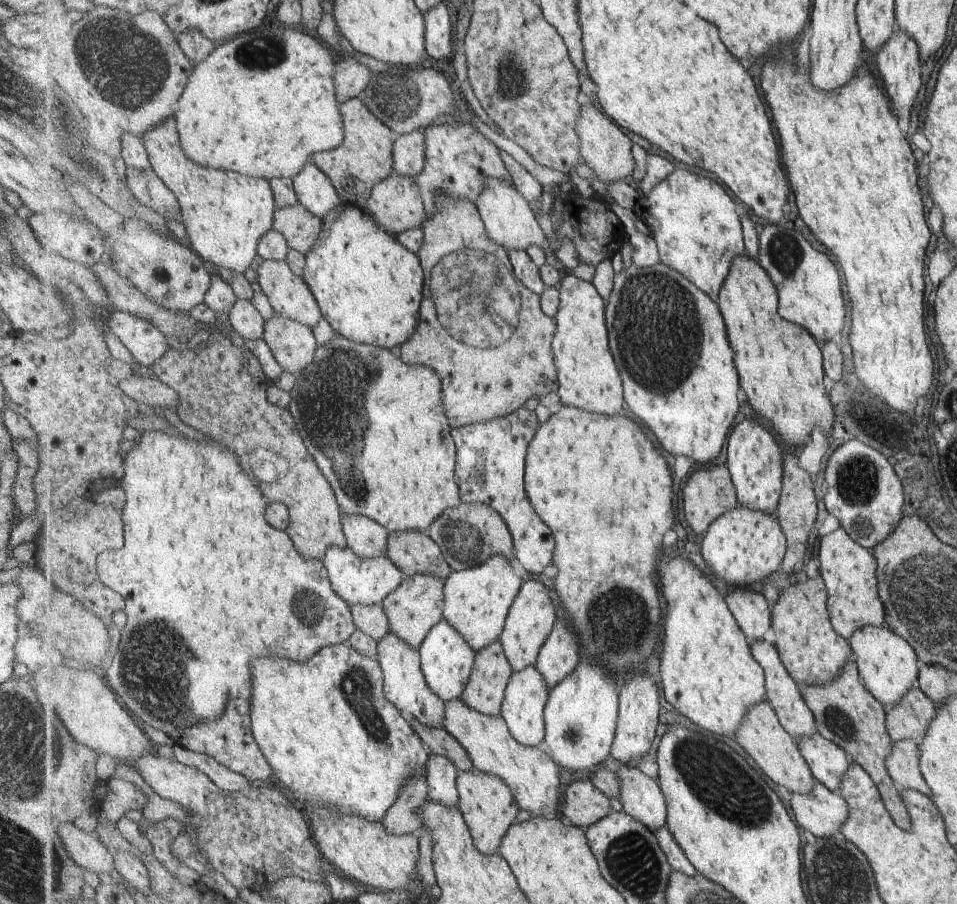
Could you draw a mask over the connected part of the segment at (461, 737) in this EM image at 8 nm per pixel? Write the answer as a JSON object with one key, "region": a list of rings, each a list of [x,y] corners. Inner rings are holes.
{"region":[[[461,697],[446,704],[445,730],[455,736],[471,756],[475,769],[503,778],[514,792],[519,810],[529,812],[531,819],[542,819],[547,809],[558,810],[561,798],[559,766],[547,756],[544,748],[523,746],[515,740],[503,716],[487,716],[467,706]]]}

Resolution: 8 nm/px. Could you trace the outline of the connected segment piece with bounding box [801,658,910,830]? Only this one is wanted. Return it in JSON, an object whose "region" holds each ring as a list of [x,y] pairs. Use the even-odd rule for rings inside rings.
{"region":[[[852,658],[839,678],[823,686],[801,685],[802,694],[814,712],[820,734],[845,750],[855,764],[865,768],[867,774],[874,779],[895,827],[909,830],[910,816],[902,802],[900,789],[887,775],[887,758],[893,746],[887,735],[887,708],[867,690],[860,676],[858,663]]]}

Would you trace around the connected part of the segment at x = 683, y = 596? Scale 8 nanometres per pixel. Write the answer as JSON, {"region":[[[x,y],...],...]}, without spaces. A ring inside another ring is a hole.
{"region":[[[665,555],[659,572],[667,598],[663,658],[660,659],[663,695],[703,730],[717,737],[731,733],[736,736],[751,708],[768,702],[766,672],[754,658],[749,640],[726,597],[707,574],[685,556],[667,558]]]}

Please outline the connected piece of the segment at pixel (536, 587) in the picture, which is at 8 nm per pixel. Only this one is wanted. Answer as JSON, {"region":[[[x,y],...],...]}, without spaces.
{"region":[[[541,580],[524,581],[518,598],[515,598],[514,606],[511,606],[500,642],[514,673],[523,672],[536,665],[547,638],[553,632],[553,626],[557,623],[557,608],[551,598],[552,593],[547,590],[547,586]]]}

